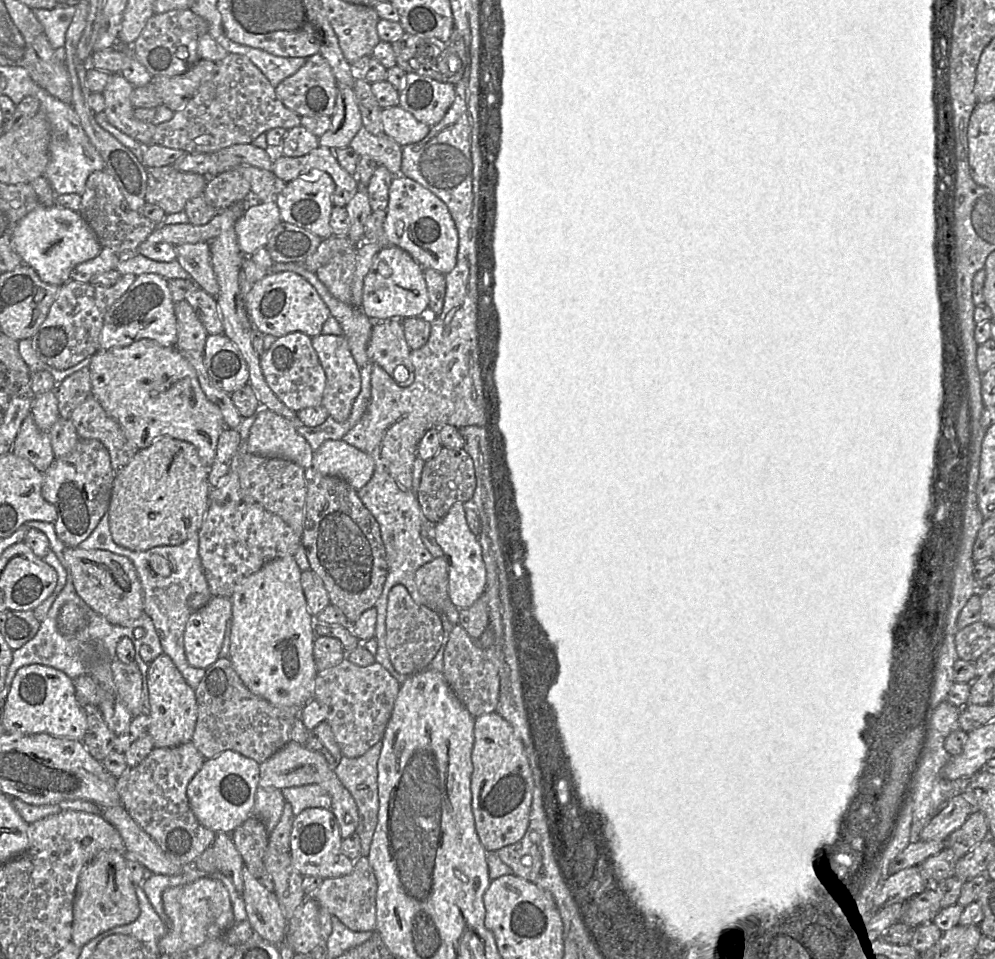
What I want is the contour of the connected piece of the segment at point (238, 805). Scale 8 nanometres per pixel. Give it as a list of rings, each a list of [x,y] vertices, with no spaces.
[[[232,750],[207,759],[187,786],[190,808],[201,825],[215,833],[231,834],[252,815],[260,764]]]

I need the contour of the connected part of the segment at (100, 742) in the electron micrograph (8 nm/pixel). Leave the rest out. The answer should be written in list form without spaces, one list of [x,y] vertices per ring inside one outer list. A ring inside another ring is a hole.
[[[85,705],[87,730],[82,743],[93,758],[103,761],[114,750],[117,736],[108,728],[98,706]]]

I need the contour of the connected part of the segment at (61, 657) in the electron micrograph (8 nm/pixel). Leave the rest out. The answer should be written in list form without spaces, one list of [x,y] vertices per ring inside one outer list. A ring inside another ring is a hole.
[[[68,573],[67,582],[63,590],[56,597],[54,603],[52,604],[52,607],[47,614],[47,617],[41,622],[37,634],[22,647],[13,651],[13,658],[8,668],[4,687],[11,687],[14,677],[21,667],[32,664],[45,665],[60,670],[65,673],[71,680],[74,680],[81,675],[89,674],[94,660],[97,660],[100,657],[104,657],[109,660],[115,658],[116,646],[118,642],[123,637],[135,639],[133,632],[134,629],[139,627],[144,629],[144,634],[140,638],[140,641],[142,644],[150,646],[154,660],[164,652],[162,650],[159,637],[151,618],[144,612],[129,627],[121,627],[111,624],[105,617],[89,608],[78,596],[72,582],[72,578]],[[69,601],[76,603],[85,612],[87,623],[80,631],[77,631],[76,633],[71,635],[63,635],[57,628],[57,616],[61,607]]]

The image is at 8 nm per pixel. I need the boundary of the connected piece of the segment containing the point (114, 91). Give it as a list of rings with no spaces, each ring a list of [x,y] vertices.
[[[111,73],[104,90],[104,114],[108,121],[120,131],[135,139],[142,145],[153,144],[156,125],[135,118],[131,103],[134,86],[120,73]]]

